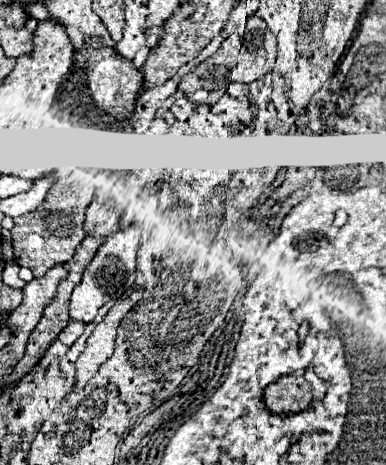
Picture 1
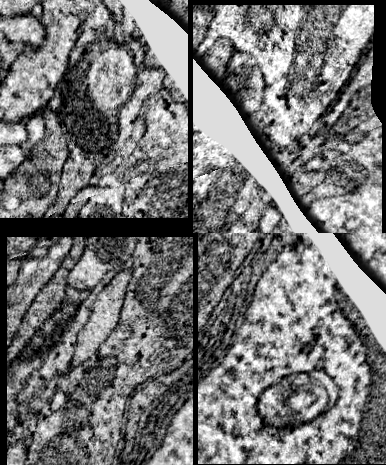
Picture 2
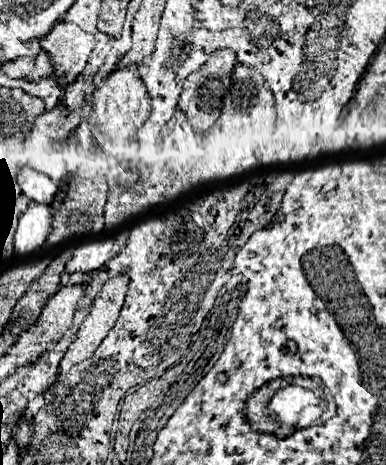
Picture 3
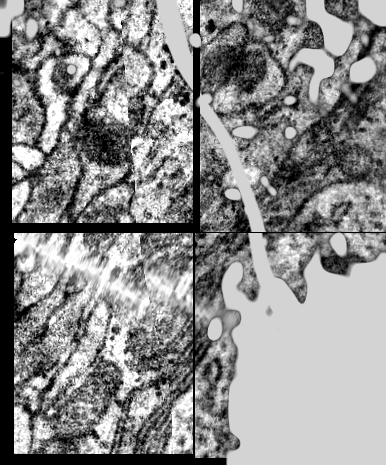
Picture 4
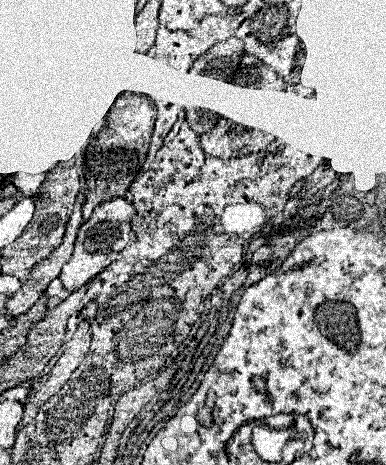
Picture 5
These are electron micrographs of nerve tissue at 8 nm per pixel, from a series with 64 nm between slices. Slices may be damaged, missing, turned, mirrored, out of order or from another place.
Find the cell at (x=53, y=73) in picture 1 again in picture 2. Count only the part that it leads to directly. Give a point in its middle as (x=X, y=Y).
(x=33, y=81)

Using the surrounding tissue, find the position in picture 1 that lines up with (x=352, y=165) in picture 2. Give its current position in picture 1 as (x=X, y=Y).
(x=346, y=169)

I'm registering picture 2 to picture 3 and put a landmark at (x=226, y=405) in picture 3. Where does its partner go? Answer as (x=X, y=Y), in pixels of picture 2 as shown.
(x=236, y=401)

